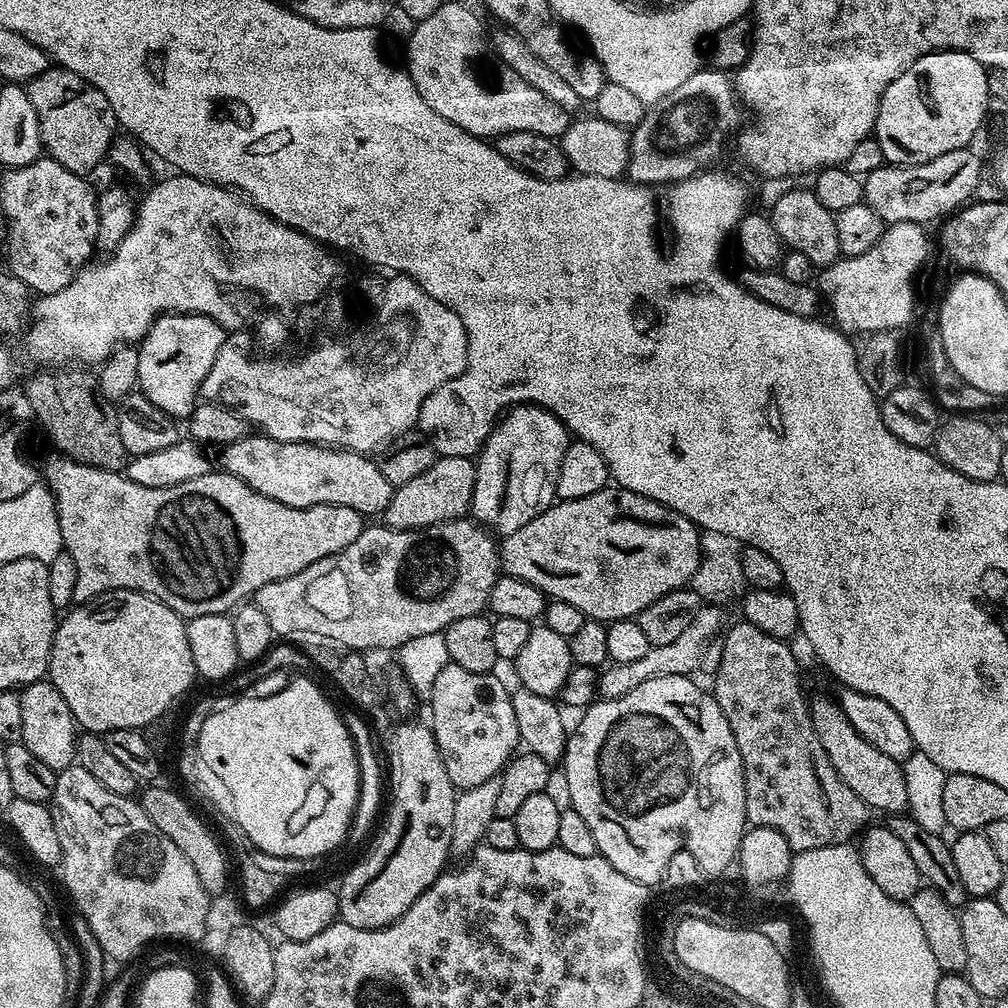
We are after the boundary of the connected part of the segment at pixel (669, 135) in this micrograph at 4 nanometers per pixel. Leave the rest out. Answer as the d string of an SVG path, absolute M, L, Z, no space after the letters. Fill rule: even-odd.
M701 67L699 72L690 74L690 78L686 78L678 90L666 94L666 98L651 105L645 111L642 122L631 129L627 179L634 184L667 186L711 169L715 165L712 163L723 154L724 147L727 144L729 147L730 141L737 135L741 127L740 112L742 105L736 95L733 77L727 72L721 72L719 68Z

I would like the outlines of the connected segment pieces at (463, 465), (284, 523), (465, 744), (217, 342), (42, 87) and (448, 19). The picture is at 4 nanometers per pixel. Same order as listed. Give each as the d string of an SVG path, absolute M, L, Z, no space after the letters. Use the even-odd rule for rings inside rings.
M441 456L418 478L399 485L390 498L390 506L382 513L389 528L414 530L445 524L448 520L462 520L471 513L476 482L476 466L470 456Z
M63 454L54 455L52 461L42 468L42 476L52 491L52 497L56 499L56 513L58 524L62 530L62 542L64 551L69 552L74 558L74 566L78 566L78 582L74 584L74 601L76 604L87 604L103 592L113 592L119 588L144 592L152 596L158 602L170 606L170 610L177 612L179 616L191 618L202 614L228 614L237 606L245 603L259 588L266 586L266 582L278 582L278 578L290 578L290 574L298 574L298 570L306 570L306 566L314 566L322 558L330 558L330 554L338 554L350 546L362 534L366 527L365 517L358 510L350 510L350 506L334 506L333 504L319 504L309 508L295 508L286 506L282 502L274 502L274 498L266 498L258 494L242 478L234 478L229 472L223 470L209 470L201 477L178 485L168 485L162 489L154 489L152 486L142 486L134 482L123 471L111 472L108 466L95 468L89 464L83 464L77 460L71 460ZM156 527L157 532L148 532L148 528Z
M450 662L444 667L442 674L438 674L438 678L434 678L434 686L432 687L432 695L430 697L430 703L432 703L432 720L430 719L430 727L434 734L434 738L436 739L438 750L442 754L442 762L446 766L446 774L457 790L463 790L470 786L479 786L481 782L486 782L486 778L500 776L508 761L512 759L514 753L517 751L521 739L519 736L518 724L515 722L514 706L511 704L511 698L512 692L510 691L509 686L507 688L507 686L496 677L496 674L493 674L492 672L470 674L470 670L462 670L462 666Z
M170 312L157 316L138 347L138 388L144 396L150 398L160 410L166 410L173 418L191 417L204 387L206 374L210 374L210 366L214 366L214 358L218 358L218 350L222 350L226 330L214 318L206 318L189 312Z
M50 66L38 74L38 78L29 80L26 87L38 114L40 143L54 162L62 162L66 170L81 174L89 174L100 163L105 163L108 150L118 135L118 125L114 110L110 102L106 102L102 90L59 66Z
M441 2L430 18L417 23L406 44L406 71L418 86L422 102L472 136L495 138L507 132L533 132L559 138L568 129L569 112L496 58L483 22L466 5Z

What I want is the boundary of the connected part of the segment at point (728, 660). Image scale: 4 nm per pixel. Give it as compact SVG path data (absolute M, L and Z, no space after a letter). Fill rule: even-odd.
M747 622L739 623L734 625L729 632L727 629L723 633L722 662L718 662L718 670L714 673L714 680L716 680L714 695L718 706L722 710L722 714L726 714L726 722L730 722L730 730L734 734L734 742L738 742L738 754L742 754L748 824L757 828L770 826L770 830L778 830L778 834L782 834L782 838L786 838L786 842L790 842L793 853L818 850L826 846L847 844L855 841L865 831L866 825L869 823L867 820L868 815L870 815L870 809L867 804L862 802L862 798L858 798L858 794L854 794L854 790L850 790L850 786L846 786L846 782L842 782L838 770L834 770L834 766L830 766L830 758L826 758L826 750L822 746L822 742L812 725L809 701L807 699L804 701L804 688L800 685L800 668L796 665L795 654L788 649L789 645L785 641L778 638L770 638L770 634L762 634L762 630L758 630L758 626Z

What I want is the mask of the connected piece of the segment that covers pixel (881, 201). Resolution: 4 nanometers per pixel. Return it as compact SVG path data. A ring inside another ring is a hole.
M967 147L950 150L950 154L921 164L885 163L884 167L863 177L863 203L869 204L885 225L914 222L928 226L931 220L939 221L955 213L975 197L972 195L980 184L980 168L982 162Z

